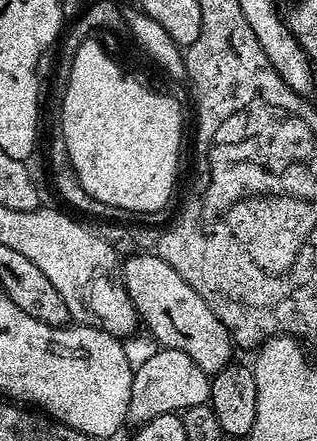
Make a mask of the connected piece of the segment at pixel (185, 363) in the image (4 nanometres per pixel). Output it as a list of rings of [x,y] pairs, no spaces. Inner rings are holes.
[[[167,347],[159,349],[157,353],[140,369],[134,371],[132,377],[132,393],[128,401],[127,420],[134,425],[141,425],[152,421],[161,415],[169,415],[179,410],[181,405],[204,405],[210,401],[211,376],[206,374],[188,353],[180,353],[176,349]]]

